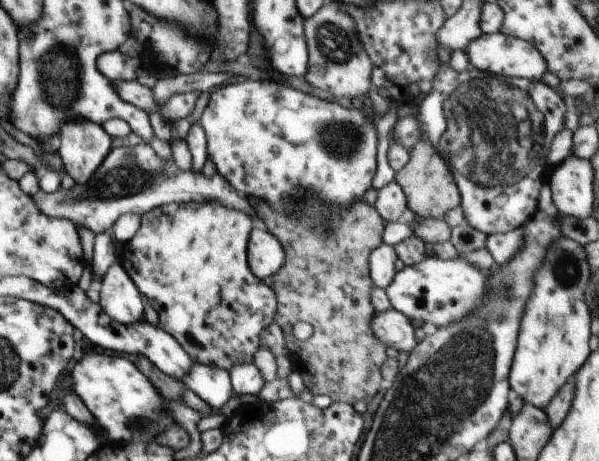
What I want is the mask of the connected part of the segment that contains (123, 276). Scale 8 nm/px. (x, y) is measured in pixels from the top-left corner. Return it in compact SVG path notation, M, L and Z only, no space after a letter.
M117 262L112 264L101 281L100 302L99 306L119 324L124 326L130 326L130 324L136 324L136 322L142 322L145 320L145 308L146 303L143 297L140 295L138 288L134 282L130 279L128 273L125 272L125 265Z

